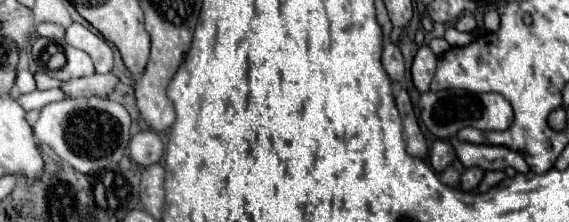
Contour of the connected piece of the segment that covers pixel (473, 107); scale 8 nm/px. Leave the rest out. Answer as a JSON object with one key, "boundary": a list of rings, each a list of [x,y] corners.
{"boundary":[[[467,90],[425,92],[419,98],[419,110],[421,110],[423,124],[437,138],[455,136],[465,126],[473,126],[473,128],[489,132],[489,130],[507,130],[513,124],[513,108],[497,92],[485,92],[485,94],[475,94]]]}

